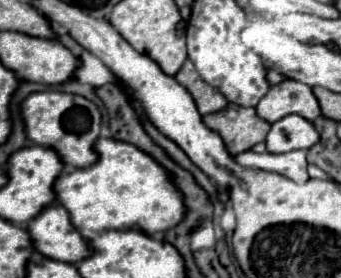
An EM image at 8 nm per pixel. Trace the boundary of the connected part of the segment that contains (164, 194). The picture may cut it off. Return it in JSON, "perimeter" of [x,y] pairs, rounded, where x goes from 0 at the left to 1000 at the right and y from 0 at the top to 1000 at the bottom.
{"perimeter":[[[290,493],[273,522],[284,579],[249,608],[191,615],[161,644],[167,723],[196,752],[220,824],[396,824],[431,845],[513,817],[543,766],[537,709],[490,615],[384,514]]]}

